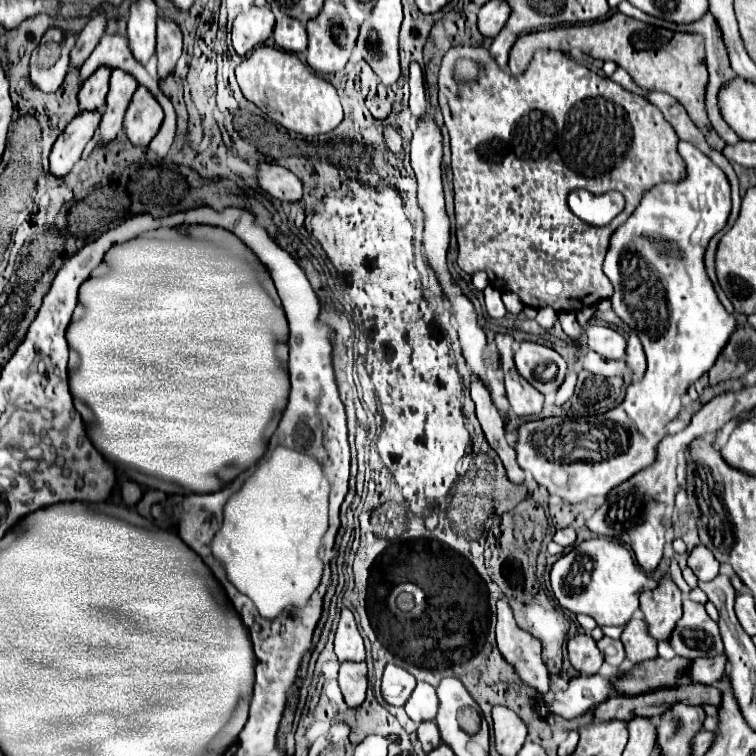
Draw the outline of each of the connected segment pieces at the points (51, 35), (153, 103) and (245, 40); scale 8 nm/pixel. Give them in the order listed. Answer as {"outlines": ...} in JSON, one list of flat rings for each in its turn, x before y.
{"outlines":[[[50,26,30,60,30,80,42,92,56,92,70,72,70,52,76,34,64,34,62,28]],[[138,86,124,118,124,130,128,140,134,146,148,146,150,140,158,134,162,120,164,110,158,104,158,100,152,96,148,88]],[[252,6,248,12,236,16,232,26,232,46,234,50,244,56,254,46,262,44,274,28,274,14,270,6]]]}

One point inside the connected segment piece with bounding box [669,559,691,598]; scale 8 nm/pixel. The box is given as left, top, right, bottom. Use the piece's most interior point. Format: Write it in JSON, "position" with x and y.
{"position":[676,574]}

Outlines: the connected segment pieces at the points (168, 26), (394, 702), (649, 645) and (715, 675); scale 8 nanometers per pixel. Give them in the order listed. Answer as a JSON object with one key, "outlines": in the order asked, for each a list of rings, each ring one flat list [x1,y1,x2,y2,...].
{"outlines":[[[158,16,158,44,156,44,156,56,158,56,158,76,160,80,166,78,182,52,182,32,180,26,174,20,168,20,164,16]],[[388,664,382,676,382,696,390,706,404,706,416,688,416,678,396,664]],[[632,618,622,632,622,644,626,648,626,658,630,664,640,664,658,656,658,640,650,636,648,624,642,618]],[[714,656,714,658,696,658,690,662,690,666,684,670,684,678,690,682,712,686,716,684,724,672,726,672,726,656]]]}

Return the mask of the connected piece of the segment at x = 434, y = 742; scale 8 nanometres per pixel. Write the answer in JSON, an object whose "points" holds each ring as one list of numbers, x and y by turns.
{"points":[[424,722,418,726,418,740,422,744,424,752,432,752,440,746,440,732,434,722]]}

